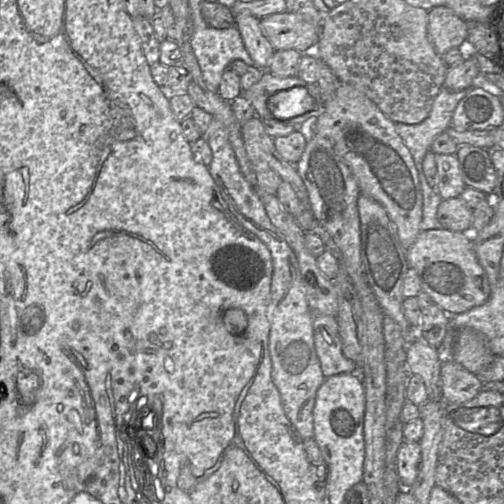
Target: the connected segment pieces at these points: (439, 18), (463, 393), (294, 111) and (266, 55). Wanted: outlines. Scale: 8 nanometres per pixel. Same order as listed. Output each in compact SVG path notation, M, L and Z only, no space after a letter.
M437 6L428 11L428 36L436 52L443 56L452 48L466 45L467 23L452 9Z
M452 359L441 363L440 382L444 401L451 403L471 400L483 387L475 374Z
M294 87L271 96L267 106L274 119L285 121L311 111L314 109L314 102L306 88Z
M239 14L235 16L235 26L241 34L249 55L257 67L267 71L269 60L275 50L263 34L260 21L261 19L250 14Z

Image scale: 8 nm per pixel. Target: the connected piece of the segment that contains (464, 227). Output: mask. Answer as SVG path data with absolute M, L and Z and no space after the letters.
M460 197L442 200L437 210L441 229L471 234L473 209Z

